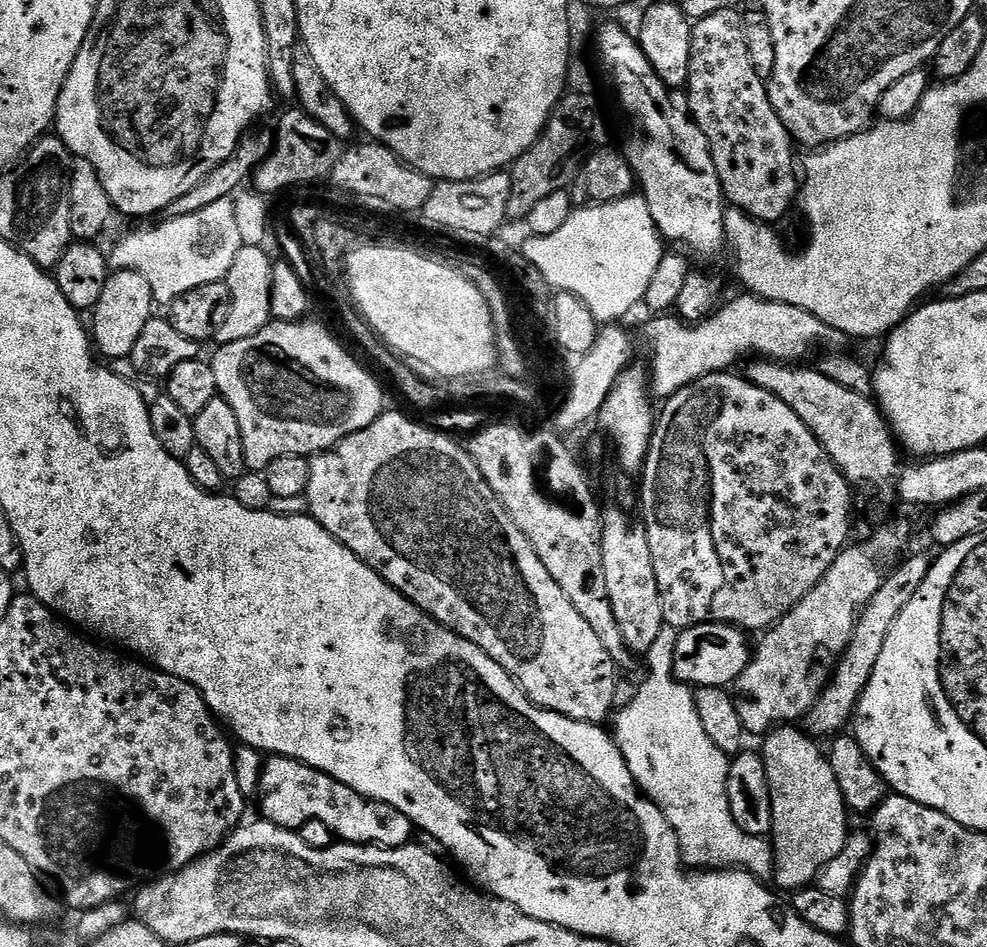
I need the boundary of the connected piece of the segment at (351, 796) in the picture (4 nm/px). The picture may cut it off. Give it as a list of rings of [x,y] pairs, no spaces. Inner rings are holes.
[[[269,755],[260,775],[259,815],[280,828],[298,830],[306,822],[317,820],[332,831],[333,837],[349,844],[374,844],[377,848],[402,848],[413,839],[414,825],[402,810],[350,790],[333,776],[291,760],[288,756]]]

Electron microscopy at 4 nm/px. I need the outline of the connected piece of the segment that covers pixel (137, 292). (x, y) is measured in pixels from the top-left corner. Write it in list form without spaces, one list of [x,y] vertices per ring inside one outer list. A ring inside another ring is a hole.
[[[113,271],[108,277],[106,286],[102,289],[102,298],[98,298],[95,308],[91,309],[90,339],[95,351],[108,362],[131,357],[134,342],[142,335],[146,322],[153,319],[154,301],[150,282],[137,272]]]

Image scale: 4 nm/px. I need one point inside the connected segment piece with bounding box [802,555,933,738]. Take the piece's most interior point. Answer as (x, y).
(836, 707)

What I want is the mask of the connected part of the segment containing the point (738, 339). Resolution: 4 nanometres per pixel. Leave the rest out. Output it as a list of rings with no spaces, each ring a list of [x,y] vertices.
[[[743,295],[730,301],[724,309],[721,307],[713,311],[700,323],[685,323],[676,314],[660,314],[652,318],[644,328],[644,340],[652,347],[650,392],[653,397],[670,397],[698,378],[729,371],[736,366],[732,364],[738,363],[743,356],[804,362],[815,348],[844,348],[845,333],[841,329],[831,328],[814,314],[777,300]]]

